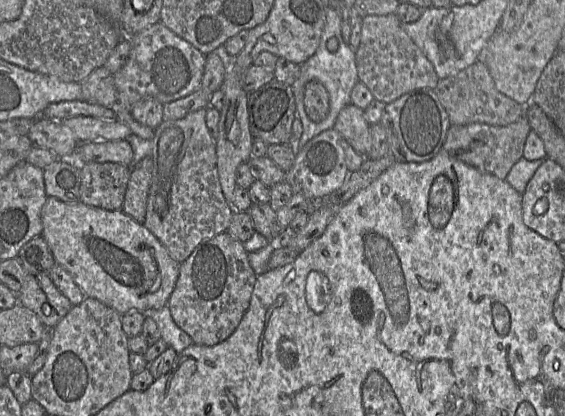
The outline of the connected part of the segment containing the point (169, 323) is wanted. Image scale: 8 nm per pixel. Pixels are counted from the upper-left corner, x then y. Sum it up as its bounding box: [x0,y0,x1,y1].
[141,304,193,354]

